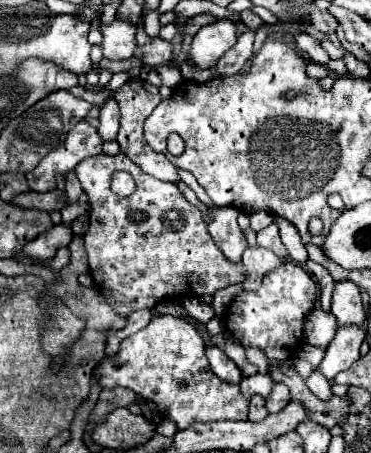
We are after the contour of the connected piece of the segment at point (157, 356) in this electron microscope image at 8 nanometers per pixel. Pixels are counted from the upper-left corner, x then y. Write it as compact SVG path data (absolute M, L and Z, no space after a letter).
M157 315L151 319L151 323L129 335L121 341L119 351L115 355L103 357L95 367L95 377L101 389L113 389L113 387L127 387L135 391L139 397L149 399L155 403L159 413L167 419L171 419L179 431L191 427L193 423L209 423L209 421L247 421L247 405L249 401L243 399L239 385L231 385L221 381L209 367L209 361L205 357L205 341L195 331L193 325L189 325L185 319L173 317L173 315Z

